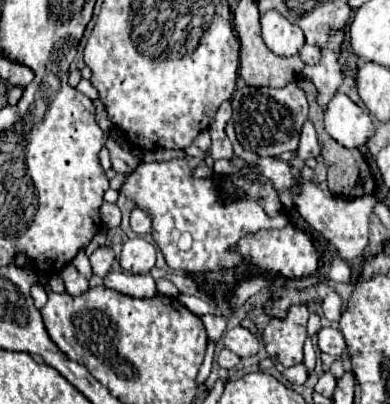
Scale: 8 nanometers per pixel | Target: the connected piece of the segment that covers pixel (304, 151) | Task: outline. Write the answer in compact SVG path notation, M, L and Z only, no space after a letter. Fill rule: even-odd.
M310 120L304 122L304 128L300 132L300 144L296 150L296 156L306 162L310 158L316 158L320 154L320 146L318 146L318 138L316 138L316 130L312 126Z

